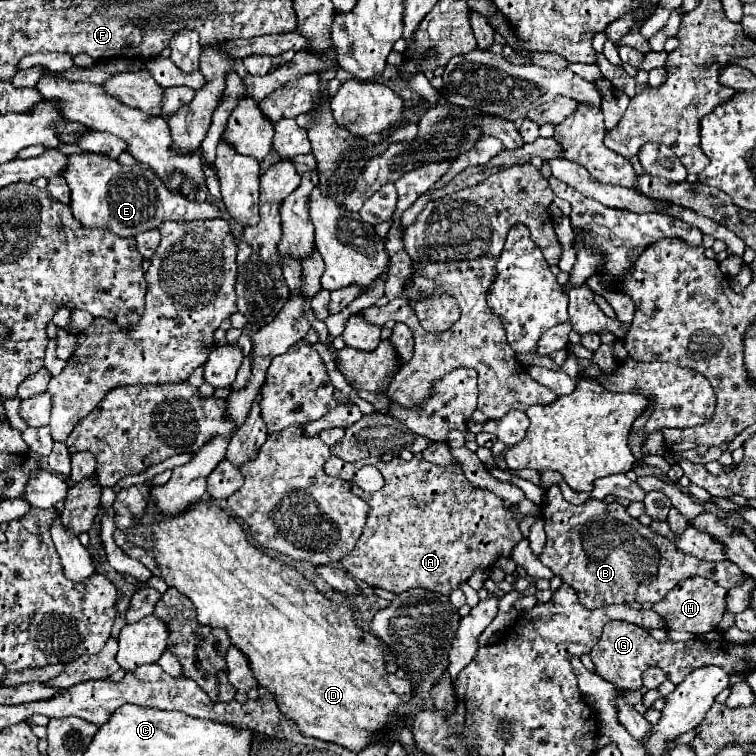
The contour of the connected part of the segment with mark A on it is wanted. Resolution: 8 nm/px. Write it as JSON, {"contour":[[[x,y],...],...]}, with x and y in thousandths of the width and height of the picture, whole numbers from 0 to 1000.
{"contour":[[[548,602],[545,610],[521,604],[516,612],[508,612],[503,604],[487,604],[474,612],[458,612],[447,604],[437,604],[429,612],[429,626],[450,631],[452,636],[466,636],[468,626],[481,615],[495,615],[505,626],[508,644],[500,652],[481,652],[471,642],[463,642],[463,649],[489,668],[484,694],[471,718],[471,726],[450,739],[452,750],[468,766],[484,769],[487,774],[497,774],[521,784],[534,784],[556,776],[593,790],[601,779],[616,771],[630,753],[653,750],[653,745],[661,737],[672,737],[680,721],[690,716],[690,705],[685,700],[685,684],[667,671],[667,663],[659,655],[624,642],[614,631],[608,612],[574,615],[553,602]]]}

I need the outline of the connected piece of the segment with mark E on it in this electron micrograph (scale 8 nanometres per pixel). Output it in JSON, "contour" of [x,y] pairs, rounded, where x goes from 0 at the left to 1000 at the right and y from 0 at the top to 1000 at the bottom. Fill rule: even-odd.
{"contour":[[[108,200],[90,205],[82,234],[95,250],[93,274],[98,287],[114,300],[138,300],[156,313],[177,313],[185,306],[209,303],[222,290],[283,290],[294,282],[286,269],[249,266],[243,258],[222,255],[212,234],[196,221],[164,221],[156,213],[130,202]]]}

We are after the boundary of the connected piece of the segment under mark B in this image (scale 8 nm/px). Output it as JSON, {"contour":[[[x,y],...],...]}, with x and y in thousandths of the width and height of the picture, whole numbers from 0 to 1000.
{"contour":[[[730,642],[717,663],[717,684],[720,684],[720,700],[722,700],[722,724],[720,731],[714,737],[714,742],[730,753],[733,761],[738,761],[746,771],[751,771],[767,798],[778,806],[786,803],[799,803],[799,800],[810,800],[810,798],[820,798],[823,795],[833,798],[833,795],[844,795],[844,798],[870,798],[881,790],[881,784],[897,771],[905,769],[910,763],[937,763],[950,769],[952,776],[958,779],[971,779],[974,774],[981,774],[987,769],[987,761],[981,758],[981,753],[976,747],[968,747],[966,742],[950,742],[950,745],[937,745],[937,742],[926,742],[921,737],[913,737],[910,731],[902,731],[884,710],[876,710],[865,702],[860,702],[860,697],[847,694],[844,687],[833,684],[828,679],[828,673],[823,668],[812,665],[799,665],[791,660],[778,660],[770,668],[754,668],[743,652],[738,642]]]}

